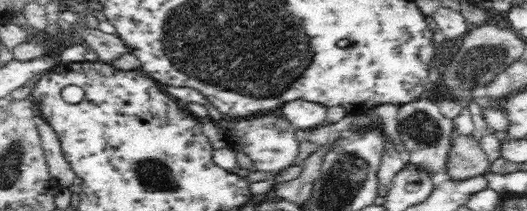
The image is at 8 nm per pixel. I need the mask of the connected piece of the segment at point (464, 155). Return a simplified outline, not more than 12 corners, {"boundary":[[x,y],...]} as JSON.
{"boundary":[[473,134],[454,137],[447,178],[461,180],[490,170]]}

